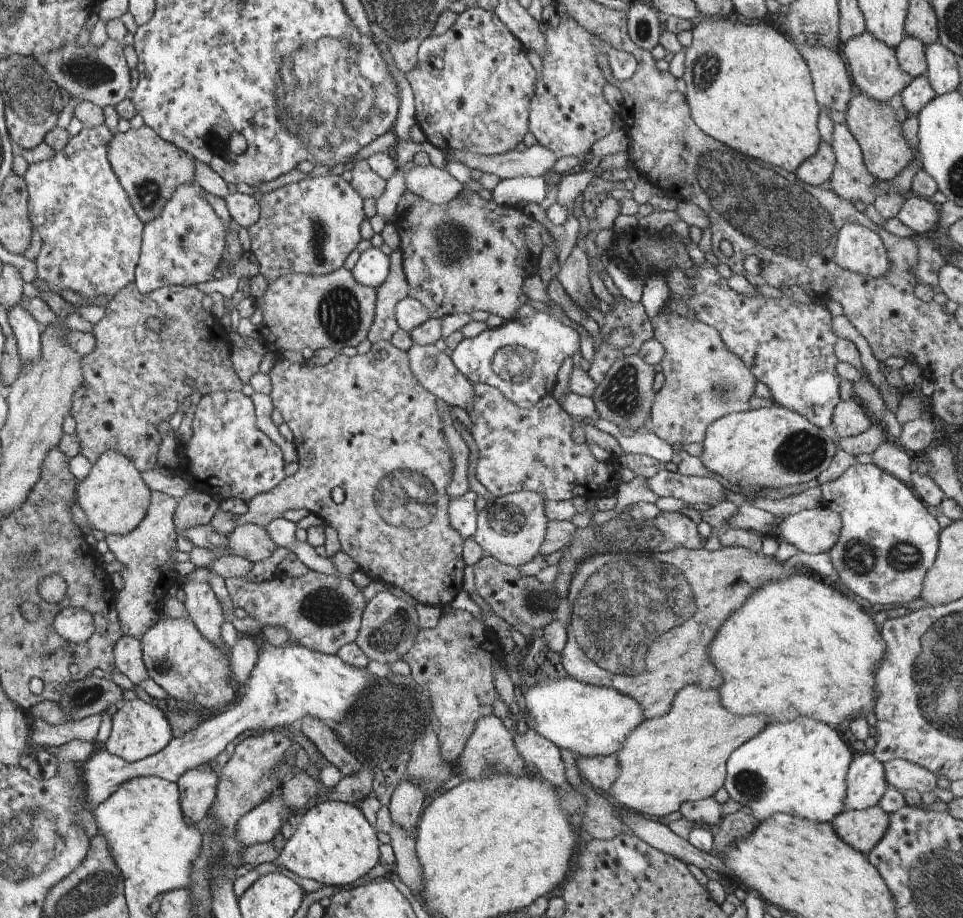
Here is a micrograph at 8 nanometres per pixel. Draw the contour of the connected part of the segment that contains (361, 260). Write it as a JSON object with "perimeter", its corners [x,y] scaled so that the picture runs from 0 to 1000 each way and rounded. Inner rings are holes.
{"perimeter":[[[385,269],[373,278],[364,296],[373,309],[390,314],[399,308],[404,295],[404,279],[401,279],[395,270]]]}

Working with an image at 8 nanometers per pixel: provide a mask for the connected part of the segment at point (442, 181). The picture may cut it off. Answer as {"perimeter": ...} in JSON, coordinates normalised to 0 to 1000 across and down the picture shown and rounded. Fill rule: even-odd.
{"perimeter":[[[429,178],[428,183],[420,190],[422,190],[420,192],[422,207],[426,207],[434,216],[451,223],[468,220],[482,206],[481,200],[476,198],[464,185],[459,185],[449,179],[435,181]]]}

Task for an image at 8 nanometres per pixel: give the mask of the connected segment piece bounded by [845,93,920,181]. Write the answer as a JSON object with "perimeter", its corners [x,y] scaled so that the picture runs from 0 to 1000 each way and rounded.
{"perimeter":[[[889,102],[881,111],[877,131],[883,146],[893,157],[899,187],[903,187],[903,192],[908,192],[910,196],[924,197],[930,194],[947,174],[955,175],[954,168],[941,155],[935,139],[936,133],[930,131],[928,120],[924,118],[922,110],[910,111],[899,102]]]}

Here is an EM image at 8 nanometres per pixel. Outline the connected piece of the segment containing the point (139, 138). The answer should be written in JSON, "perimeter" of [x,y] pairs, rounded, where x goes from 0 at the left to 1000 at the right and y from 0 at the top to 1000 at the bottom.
{"perimeter":[[[152,136],[117,146],[113,157],[113,176],[150,243],[156,243],[168,233],[172,220],[189,200],[199,200],[204,196],[202,174],[183,158],[170,154],[162,142]]]}

